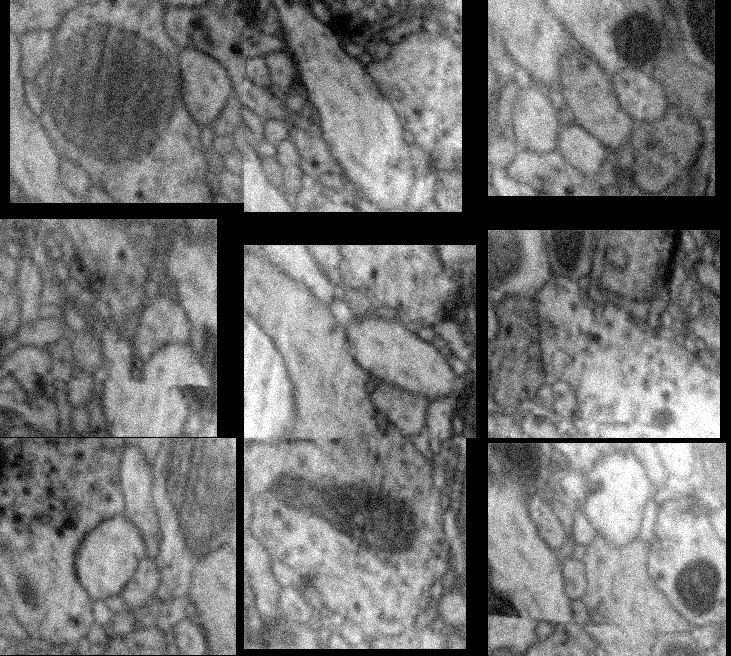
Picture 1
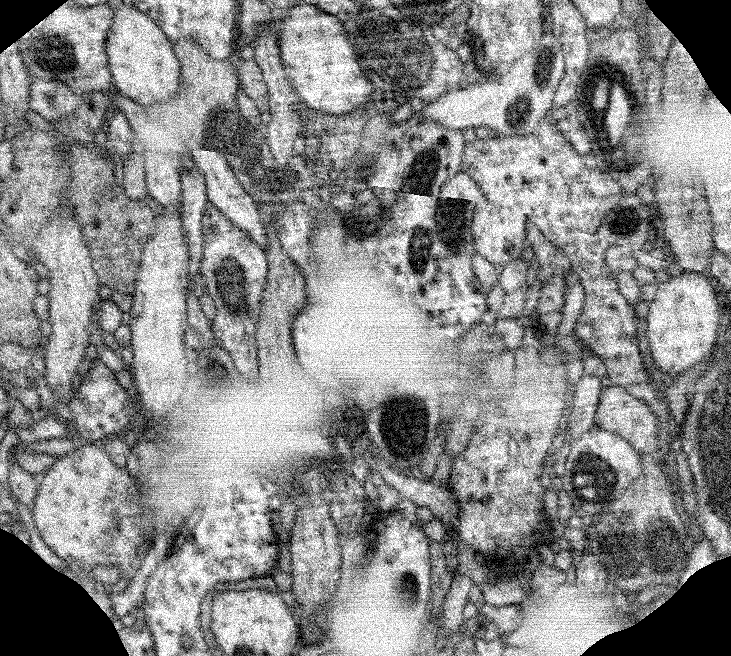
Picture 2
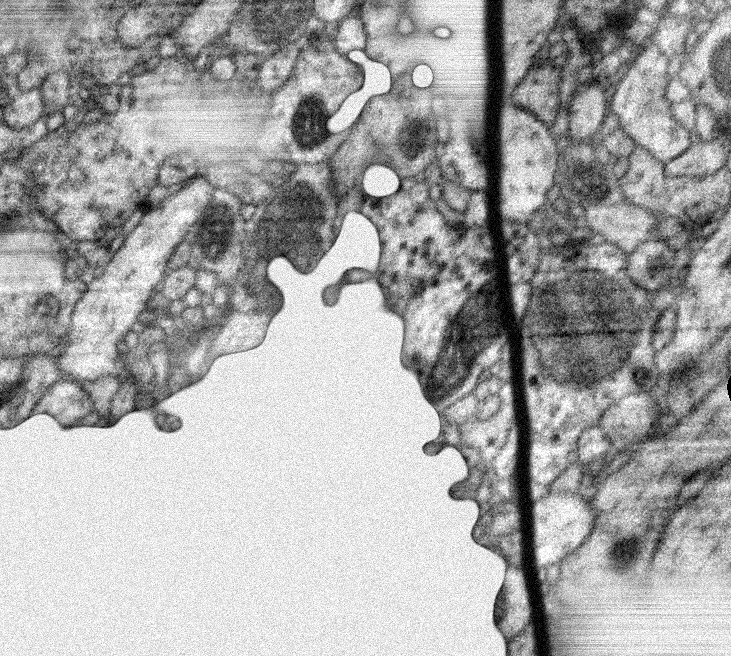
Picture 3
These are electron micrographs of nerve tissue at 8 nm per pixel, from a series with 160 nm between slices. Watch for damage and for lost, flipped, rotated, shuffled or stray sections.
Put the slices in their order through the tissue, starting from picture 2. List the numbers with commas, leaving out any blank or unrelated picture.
2, 3, 1

